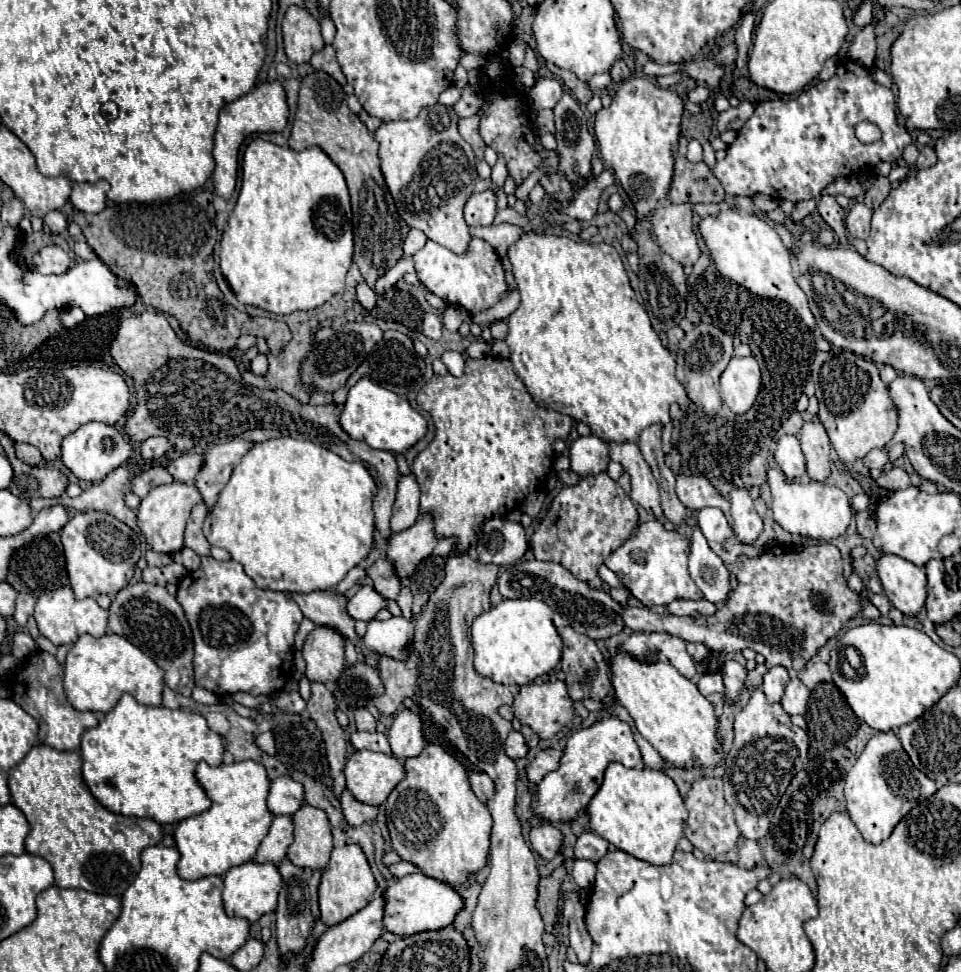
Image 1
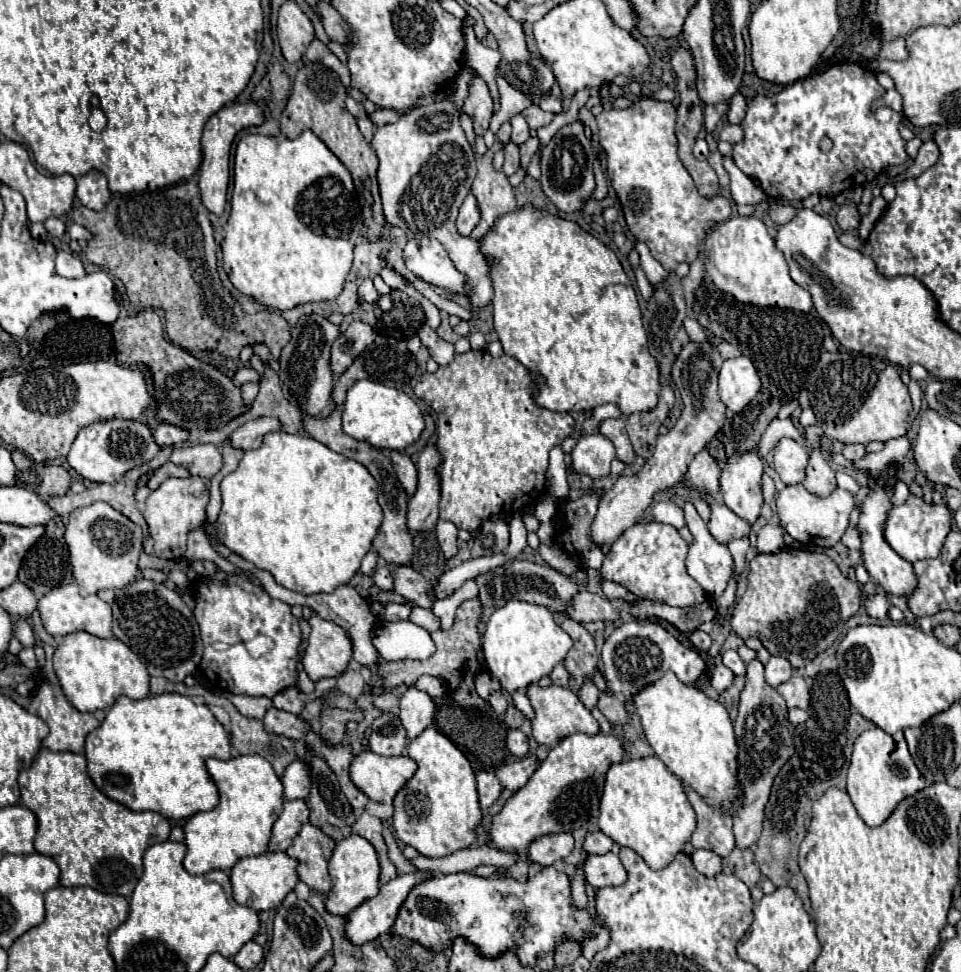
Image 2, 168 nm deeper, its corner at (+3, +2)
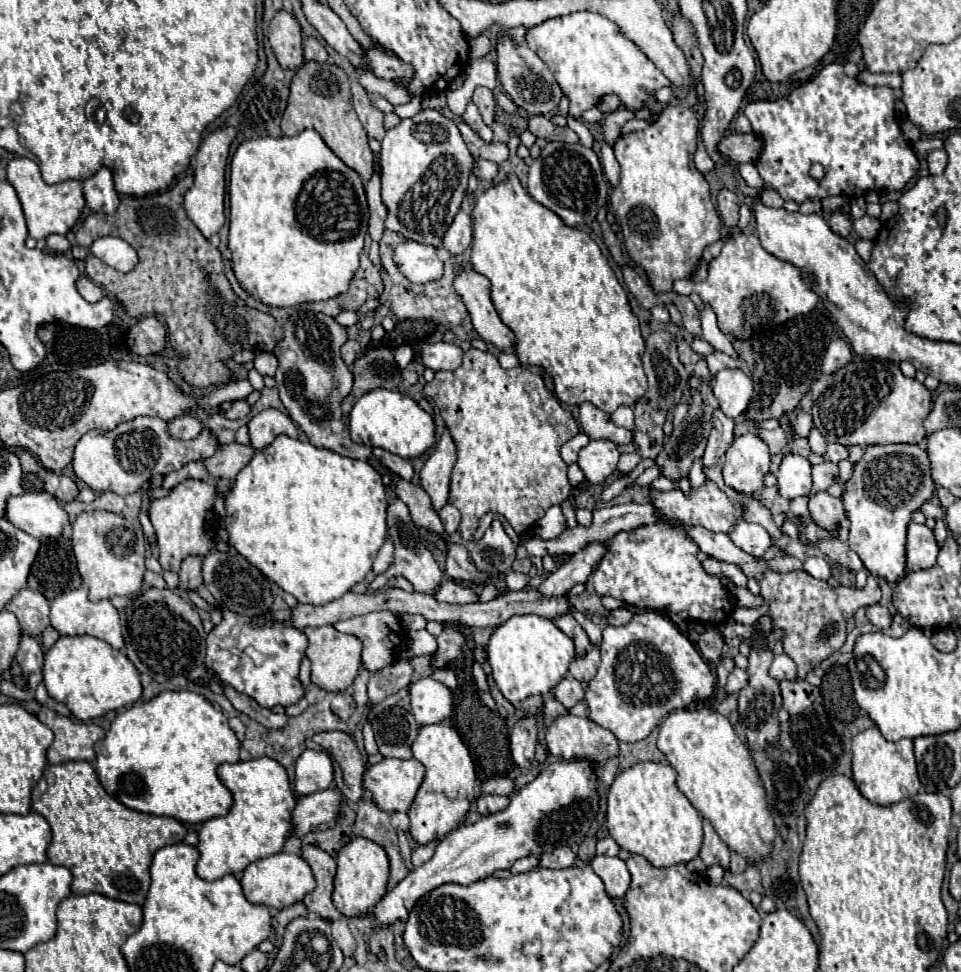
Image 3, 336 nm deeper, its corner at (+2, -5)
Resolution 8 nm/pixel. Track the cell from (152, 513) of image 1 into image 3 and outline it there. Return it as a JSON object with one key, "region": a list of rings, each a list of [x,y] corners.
{"region":[[[186,480],[180,482],[168,496],[152,500],[150,520],[156,530],[160,564],[164,570],[178,572],[186,556],[190,554],[206,556],[214,548],[214,508],[212,508],[214,498],[216,498],[214,482]]]}

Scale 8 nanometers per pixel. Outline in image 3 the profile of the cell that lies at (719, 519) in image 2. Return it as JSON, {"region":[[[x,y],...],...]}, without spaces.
{"region":[[[744,520],[734,526],[730,538],[736,546],[740,546],[744,552],[752,556],[764,556],[764,552],[772,546],[772,536],[762,526]]]}

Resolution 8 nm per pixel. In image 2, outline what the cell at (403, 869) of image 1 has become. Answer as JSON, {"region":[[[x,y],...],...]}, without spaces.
{"region":[[[467,847],[443,859],[431,859],[417,855],[411,863],[419,871],[433,871],[435,875],[441,873],[459,873],[459,871],[473,871],[477,865],[493,865],[497,869],[507,869],[519,859],[517,853],[503,853],[495,847]]]}

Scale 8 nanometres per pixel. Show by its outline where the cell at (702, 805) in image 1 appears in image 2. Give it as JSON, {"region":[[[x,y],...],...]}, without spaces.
{"region":[[[689,789],[687,799],[697,813],[697,829],[691,835],[695,849],[709,849],[721,857],[727,857],[735,849],[733,837],[733,819],[729,809],[721,811],[711,807],[697,791]]]}

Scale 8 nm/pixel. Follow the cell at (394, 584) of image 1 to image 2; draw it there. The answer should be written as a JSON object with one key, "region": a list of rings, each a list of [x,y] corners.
{"region":[[[393,567],[391,577],[393,577],[393,591],[395,593],[415,601],[417,607],[431,607],[433,597],[429,597],[427,591],[435,585],[435,581],[427,581],[411,567]]]}

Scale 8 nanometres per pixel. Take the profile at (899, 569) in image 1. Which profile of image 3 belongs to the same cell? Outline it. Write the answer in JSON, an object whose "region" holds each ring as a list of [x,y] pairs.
{"region":[[[920,444],[868,446],[864,456],[854,464],[852,478],[844,484],[842,504],[850,520],[848,546],[860,556],[864,566],[894,582],[906,570],[906,526],[912,514],[934,494],[930,460]]]}

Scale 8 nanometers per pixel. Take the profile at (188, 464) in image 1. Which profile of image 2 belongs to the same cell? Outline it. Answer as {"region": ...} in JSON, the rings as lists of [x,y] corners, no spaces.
{"region":[[[193,445],[185,449],[175,449],[170,462],[185,467],[191,475],[211,479],[221,469],[221,453],[215,445]]]}

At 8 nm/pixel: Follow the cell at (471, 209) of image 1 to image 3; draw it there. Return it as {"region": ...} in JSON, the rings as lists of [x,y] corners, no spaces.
{"region":[[[460,210],[442,236],[442,248],[450,254],[462,254],[472,244],[472,218],[464,210]]]}

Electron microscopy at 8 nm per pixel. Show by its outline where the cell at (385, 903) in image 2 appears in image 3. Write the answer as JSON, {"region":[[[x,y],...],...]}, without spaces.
{"region":[[[560,760],[542,770],[530,784],[520,788],[508,808],[496,814],[482,816],[474,824],[462,824],[446,834],[434,856],[414,868],[394,890],[390,890],[376,906],[374,916],[388,926],[396,920],[406,920],[418,898],[442,884],[474,884],[488,878],[494,870],[510,868],[518,858],[542,856],[558,846],[580,844],[598,812],[598,778],[592,776],[592,764],[586,760]]]}

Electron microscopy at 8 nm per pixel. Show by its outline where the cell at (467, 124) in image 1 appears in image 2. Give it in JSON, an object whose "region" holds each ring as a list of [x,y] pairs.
{"region":[[[475,77],[469,87],[469,97],[463,103],[463,111],[473,117],[475,135],[485,135],[489,127],[489,119],[493,115],[493,99],[489,89],[481,77]]]}

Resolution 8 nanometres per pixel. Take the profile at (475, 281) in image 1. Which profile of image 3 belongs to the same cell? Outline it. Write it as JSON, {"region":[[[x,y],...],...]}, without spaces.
{"region":[[[406,240],[396,246],[394,262],[398,270],[414,284],[426,284],[442,276],[442,260],[434,246],[426,246],[414,240]]]}

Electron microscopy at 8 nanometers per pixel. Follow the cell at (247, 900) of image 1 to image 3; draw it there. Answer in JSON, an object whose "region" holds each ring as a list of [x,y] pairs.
{"region":[[[280,852],[280,854],[274,854],[274,856],[252,862],[244,870],[240,882],[242,882],[244,896],[248,898],[248,902],[264,904],[268,908],[278,908],[278,910],[300,902],[316,886],[316,880],[312,876],[312,870],[310,870],[308,862],[302,856],[290,854],[290,852]]]}

